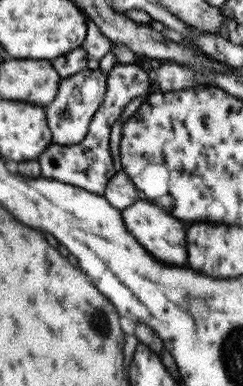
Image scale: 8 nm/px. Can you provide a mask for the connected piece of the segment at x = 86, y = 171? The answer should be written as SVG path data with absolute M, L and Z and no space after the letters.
M117 64L111 67L106 75L105 94L99 108L92 114L88 124L87 134L81 143L75 146L57 145L50 143L38 159L40 164L40 176L53 179L65 184L71 184L82 188L95 195L103 195L107 181L114 175L112 158L108 149L111 125L118 119L123 108L133 98L144 97L148 89L147 73L137 65Z

